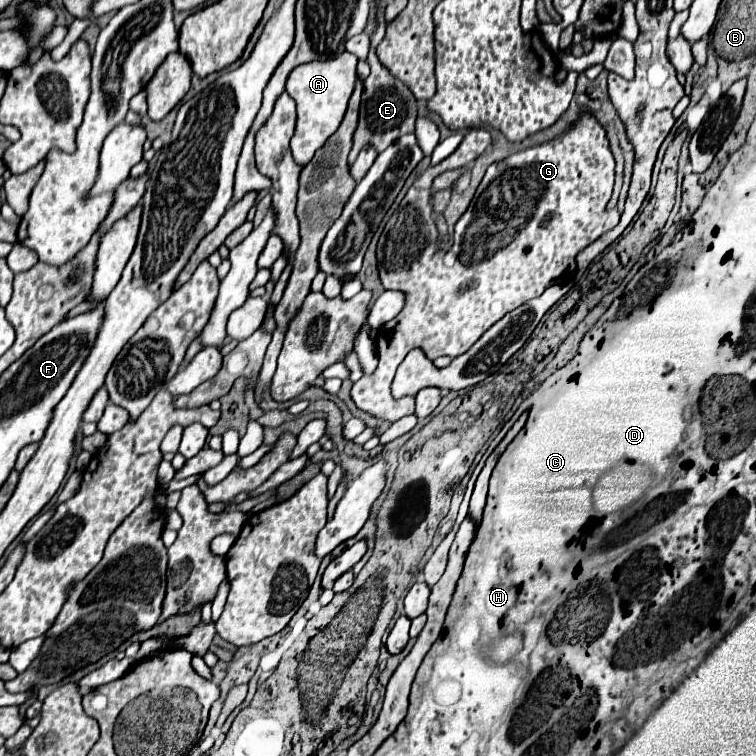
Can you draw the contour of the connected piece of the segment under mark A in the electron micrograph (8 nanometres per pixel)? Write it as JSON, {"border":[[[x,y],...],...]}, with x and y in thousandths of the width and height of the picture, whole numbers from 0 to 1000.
{"border":[[[454,69],[448,77],[438,77],[433,82],[419,79],[411,85],[396,85],[396,90],[385,93],[377,119],[393,135],[393,167],[385,183],[385,201],[396,220],[406,220],[417,198],[422,198],[448,169],[459,146],[459,135],[467,124],[470,106],[472,74],[464,74],[464,69]]]}

